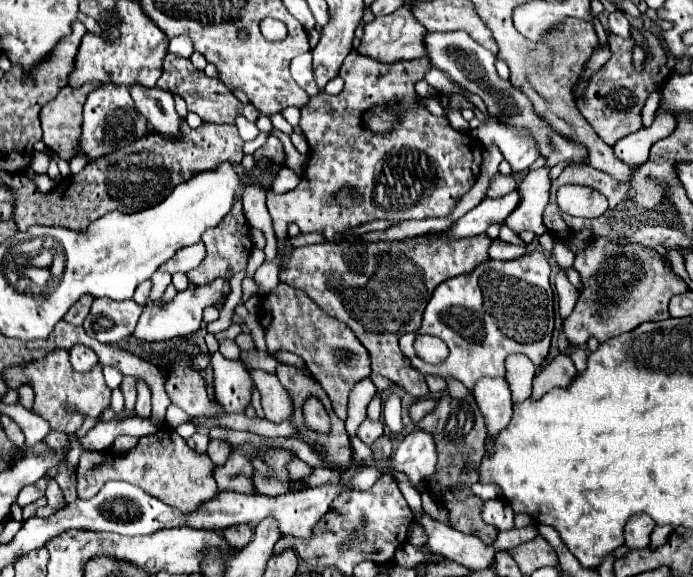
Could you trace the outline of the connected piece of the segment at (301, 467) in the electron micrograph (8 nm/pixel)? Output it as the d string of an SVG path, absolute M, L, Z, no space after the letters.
M295 458L295 460L289 464L289 474L291 474L291 480L295 482L293 490L301 490L301 480L305 480L305 478L311 474L311 468L309 468L303 460Z

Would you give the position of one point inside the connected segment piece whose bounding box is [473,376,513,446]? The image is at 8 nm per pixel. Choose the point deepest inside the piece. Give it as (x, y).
(493, 395)

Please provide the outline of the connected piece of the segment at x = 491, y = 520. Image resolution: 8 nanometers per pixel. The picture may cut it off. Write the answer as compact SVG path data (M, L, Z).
M487 500L481 508L481 518L485 524L495 526L497 530L511 530L513 528L513 510L505 500Z

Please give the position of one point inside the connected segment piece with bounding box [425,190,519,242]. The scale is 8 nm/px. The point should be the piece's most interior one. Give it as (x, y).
(476, 221)

